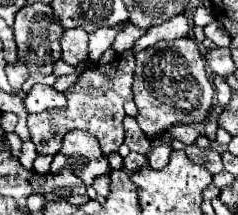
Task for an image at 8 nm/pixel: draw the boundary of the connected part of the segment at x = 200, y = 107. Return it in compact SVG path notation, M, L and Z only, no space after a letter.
M178 38L172 42L158 42L164 44L164 54L160 48L146 48L136 54L136 72L134 72L134 102L138 106L136 122L140 124L142 132L148 138L162 136L164 130L168 130L174 124L200 124L208 118L212 100L214 100L214 86L210 78L206 76L206 60L202 58L200 46L192 38Z

